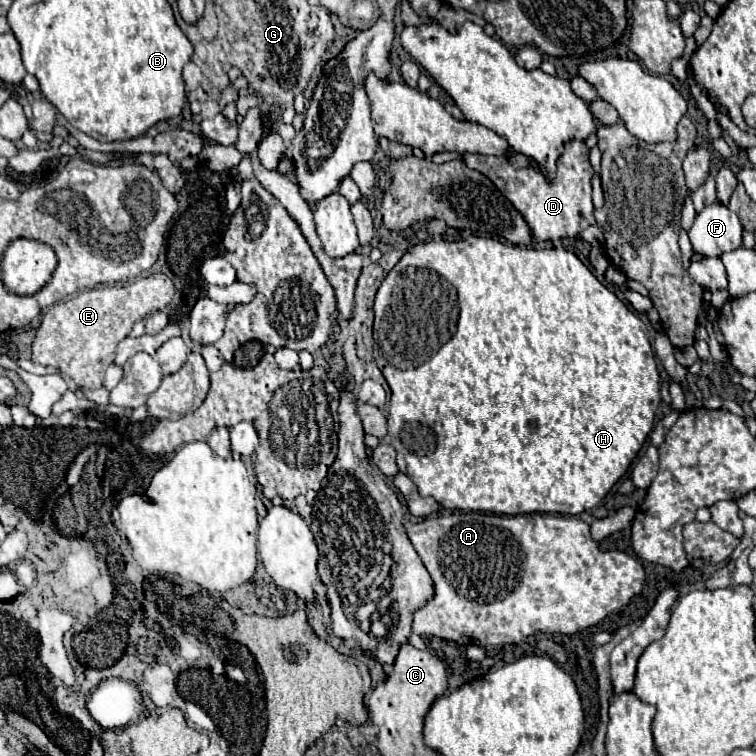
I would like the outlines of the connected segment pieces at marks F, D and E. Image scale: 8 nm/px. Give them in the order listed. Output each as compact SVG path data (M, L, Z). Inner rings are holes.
M714 202L696 214L688 236L694 252L702 256L720 256L742 244L742 224L724 204Z
M572 140L564 146L564 152L558 158L558 170L556 178L552 182L546 180L546 176L536 166L524 166L514 168L510 164L510 158L516 154L516 150L508 150L504 156L484 156L484 154L462 154L462 160L468 168L484 174L512 204L514 208L526 218L528 226L532 228L534 240L556 240L556 238L574 238L590 224L596 224L594 220L594 206L592 206L592 174L594 168L588 160L588 146L586 142Z
M152 274L124 286L106 286L80 292L60 304L54 304L46 312L32 344L32 362L62 370L78 386L100 388L106 368L114 362L116 346L128 336L132 324L150 312L166 308L172 298L174 284L166 274Z

